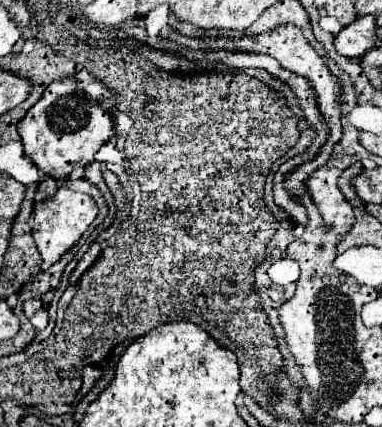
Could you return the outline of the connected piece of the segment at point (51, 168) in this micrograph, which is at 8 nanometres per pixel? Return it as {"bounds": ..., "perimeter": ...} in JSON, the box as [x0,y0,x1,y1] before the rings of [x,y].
{"bounds":[17,78,115,180],"perimeter":[[[65,78],[45,88],[39,102],[17,124],[25,156],[45,174],[55,180],[67,178],[75,166],[93,162],[95,152],[115,134],[115,124],[103,106],[85,92],[75,90],[73,80]]]}

